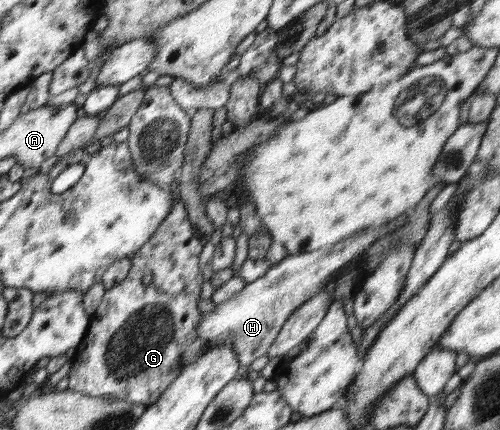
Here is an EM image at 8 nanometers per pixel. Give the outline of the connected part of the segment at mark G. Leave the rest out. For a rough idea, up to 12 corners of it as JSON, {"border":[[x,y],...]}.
{"border":[[179,199],[106,291],[70,391],[151,406],[198,339]]}

